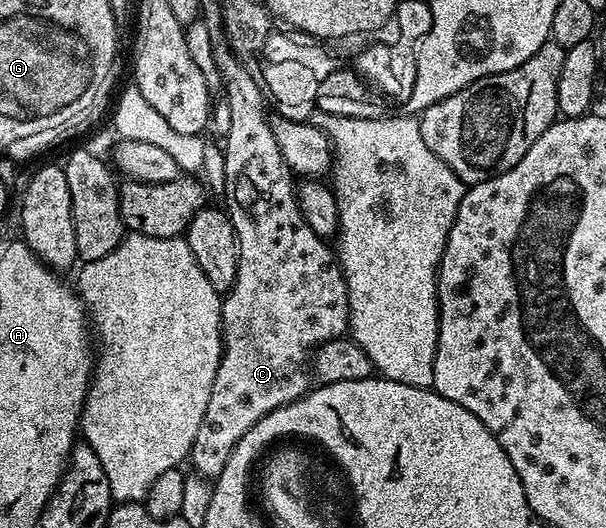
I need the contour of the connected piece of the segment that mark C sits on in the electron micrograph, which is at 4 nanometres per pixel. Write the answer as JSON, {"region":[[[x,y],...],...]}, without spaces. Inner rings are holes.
{"region":[[[217,48],[214,52],[214,58],[215,64],[218,65],[218,70],[221,73],[223,103],[231,112],[231,126],[223,139],[225,155],[225,186],[223,193],[225,203],[223,203],[223,206],[235,228],[235,237],[237,237],[237,275],[232,288],[221,299],[221,341],[223,343],[221,363],[219,364],[219,372],[215,372],[215,384],[211,384],[211,400],[207,404],[207,412],[203,412],[203,424],[199,424],[199,432],[195,432],[195,444],[189,453],[189,458],[194,466],[192,469],[205,480],[216,480],[219,472],[223,472],[223,464],[227,464],[227,456],[231,456],[235,444],[239,444],[239,440],[243,440],[243,436],[247,436],[247,432],[251,432],[251,428],[255,428],[255,424],[259,424],[259,420],[263,420],[263,416],[267,416],[271,412],[275,412],[275,408],[283,408],[287,404],[299,400],[304,394],[309,393],[311,383],[309,383],[310,375],[307,373],[307,355],[325,342],[332,342],[334,338],[342,337],[350,329],[348,284],[345,282],[345,275],[342,273],[334,247],[324,237],[317,235],[311,226],[307,224],[307,220],[304,219],[298,202],[298,187],[295,182],[293,184],[295,175],[283,160],[283,152],[279,152],[279,144],[275,144],[275,132],[271,132],[271,124],[269,123],[271,114],[269,110],[268,112],[265,111],[267,94],[262,83],[234,56],[232,50]]]}

